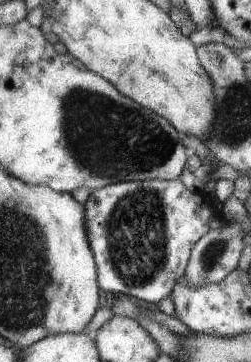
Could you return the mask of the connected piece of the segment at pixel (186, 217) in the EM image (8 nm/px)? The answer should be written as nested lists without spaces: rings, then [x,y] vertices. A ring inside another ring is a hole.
[[[180,179],[123,182],[98,188],[92,191],[85,207],[87,241],[97,261],[99,287],[107,293],[129,295],[155,304],[170,297],[175,283],[183,278],[195,243],[209,231],[209,223],[215,217],[213,203],[199,191],[189,191]]]

